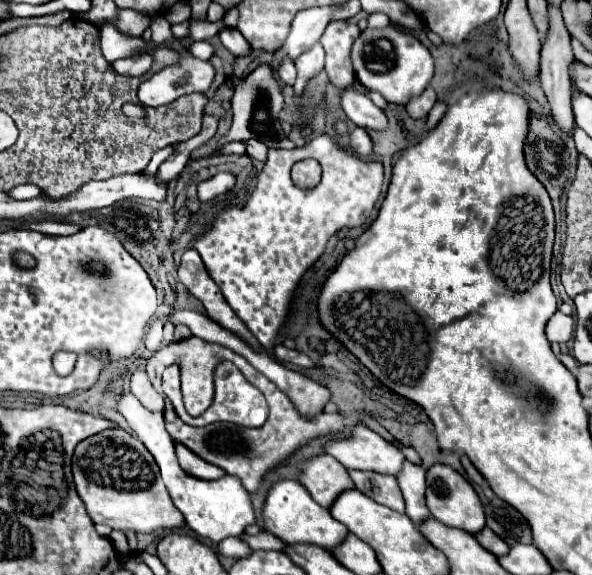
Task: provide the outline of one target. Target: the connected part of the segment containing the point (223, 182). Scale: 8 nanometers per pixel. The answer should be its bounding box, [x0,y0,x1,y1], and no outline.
[198,173,236,201]

